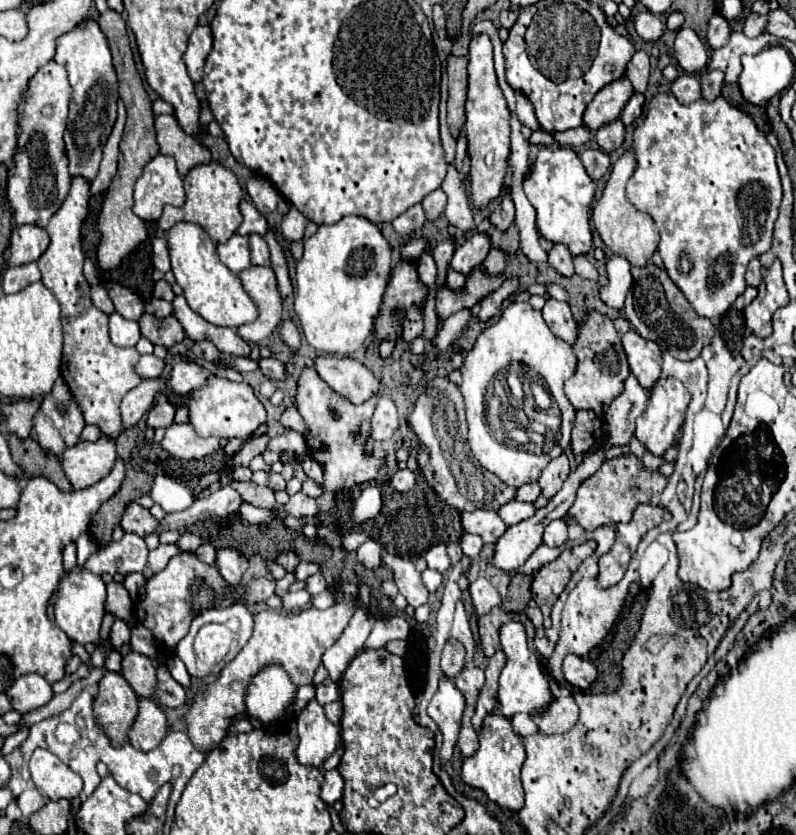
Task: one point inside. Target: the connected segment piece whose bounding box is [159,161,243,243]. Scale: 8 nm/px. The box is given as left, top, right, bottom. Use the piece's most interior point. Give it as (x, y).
(213, 193)

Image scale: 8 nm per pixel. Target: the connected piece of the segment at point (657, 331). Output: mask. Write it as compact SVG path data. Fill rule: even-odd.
M653 263L645 267L633 267L633 311L637 317L627 317L633 331L643 339L655 341L661 351L671 353L679 361L693 361L699 357L701 349L711 343L715 331L707 317L699 317L695 309L685 301L685 295L669 281L667 273Z

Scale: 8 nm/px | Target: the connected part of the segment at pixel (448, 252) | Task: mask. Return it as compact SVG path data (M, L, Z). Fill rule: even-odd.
M443 241L441 245L437 245L433 249L433 259L437 263L437 289L441 289L445 285L447 267L449 267L449 261L453 257L453 251L455 251L455 243L453 241Z

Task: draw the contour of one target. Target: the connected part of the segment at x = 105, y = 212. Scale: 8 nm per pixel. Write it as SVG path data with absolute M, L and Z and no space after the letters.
M107 9L105 13L99 15L99 25L101 31L105 33L105 37L109 39L109 47L113 53L113 65L117 69L117 77L119 77L119 97L125 103L127 109L127 123L125 123L125 133L123 139L119 143L120 155L118 158L118 170L109 189L107 189L107 197L103 201L103 209L99 213L97 219L97 227L101 231L101 243L97 247L97 263L103 271L115 269L119 267L119 263L141 243L147 239L147 227L143 223L143 219L139 219L131 207L133 207L133 187L135 181L141 177L143 167L155 157L159 155L159 145L155 141L155 115L151 111L151 99L143 89L143 81L141 75L135 67L133 61L133 53L129 47L129 37L127 37L127 29L125 29L125 21L119 13L115 13L113 9Z

